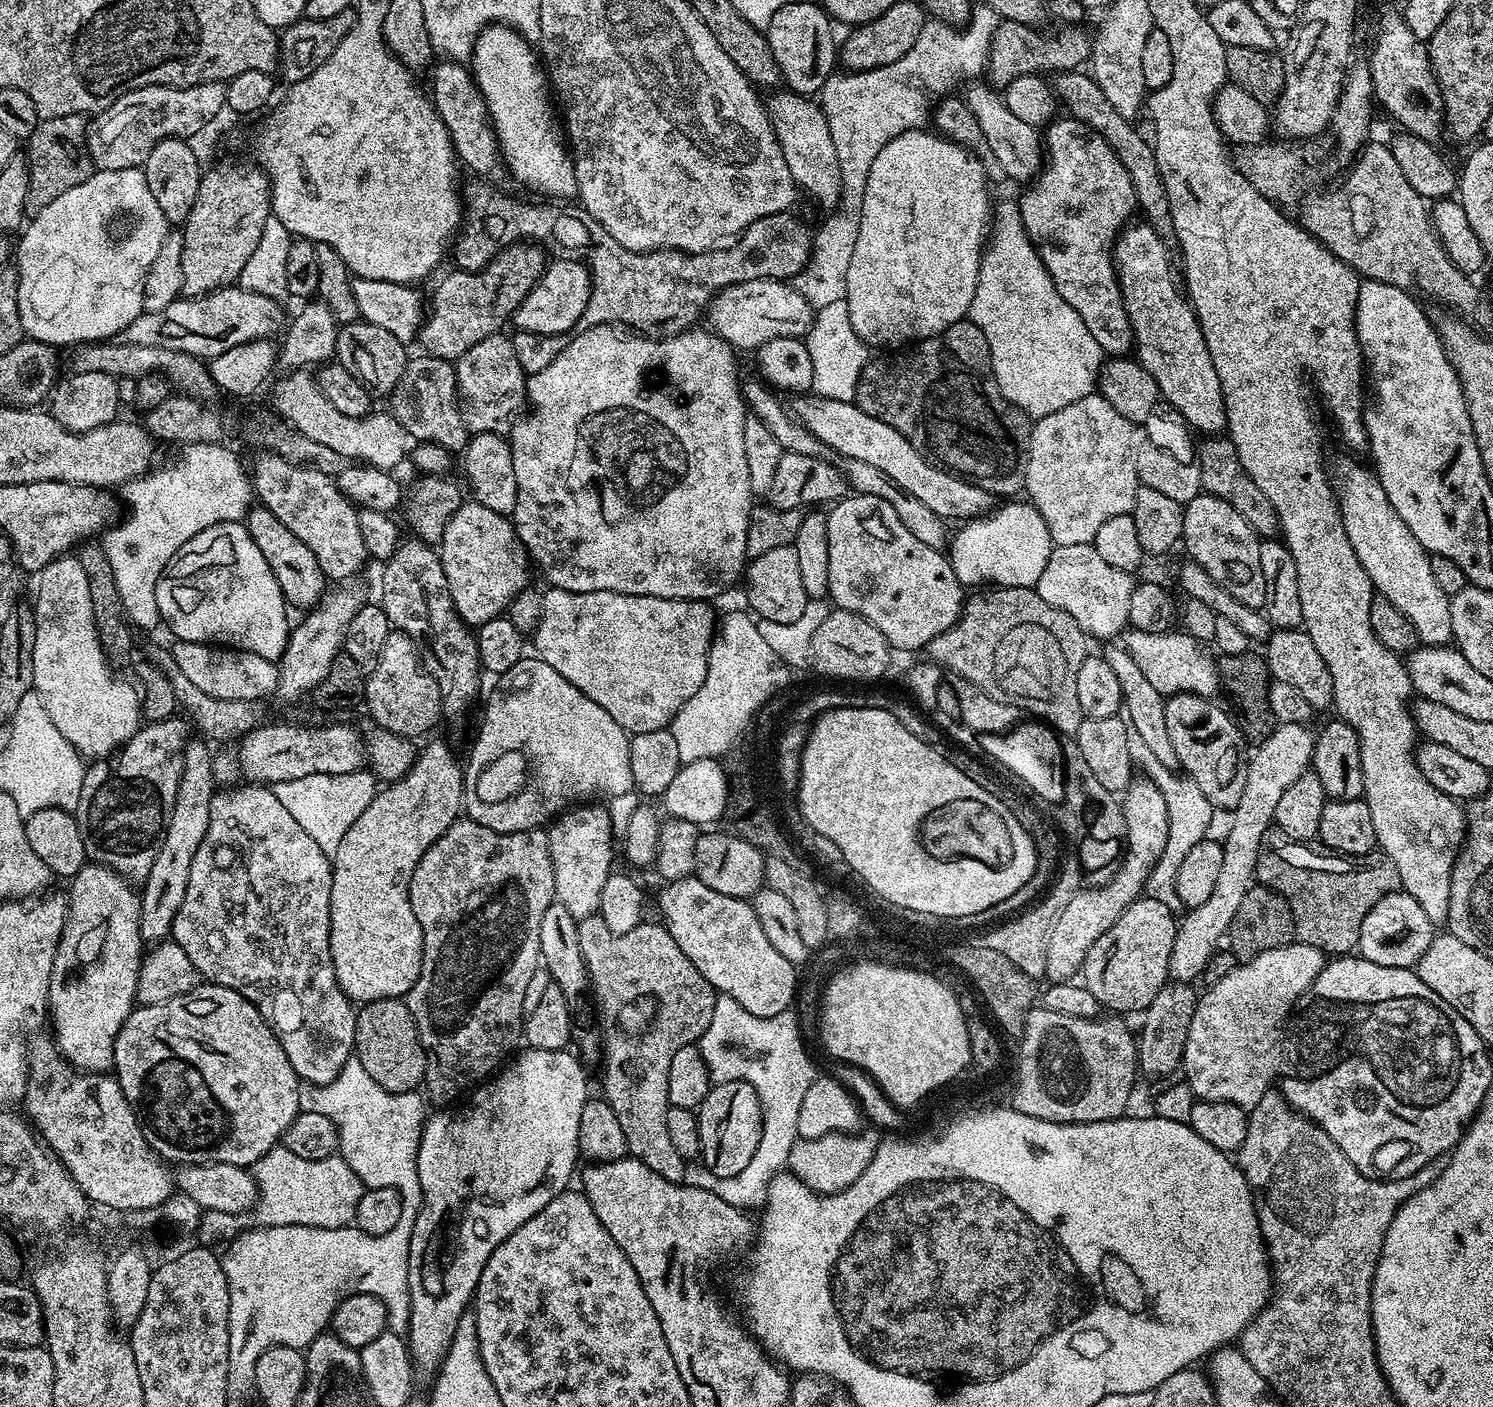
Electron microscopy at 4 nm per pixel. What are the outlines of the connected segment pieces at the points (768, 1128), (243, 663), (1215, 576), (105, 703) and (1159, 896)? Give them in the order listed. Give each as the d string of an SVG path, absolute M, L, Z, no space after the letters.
M717 995L710 1026L706 1026L698 1042L708 1067L708 1079L712 1084L741 1080L754 1086L762 1110L762 1134L754 1158L750 1158L742 1174L718 1178L703 1165L690 1162L684 1167L681 1183L708 1190L736 1208L753 1210L763 1205L768 1196L768 1183L785 1171L791 1147L798 1137L798 1110L802 1110L800 1096L806 1098L806 1090L810 1090L818 1075L818 1069L804 1049L804 1042L795 1011L774 1014L774 1018L758 1018L742 1010L734 998Z
M176 640L170 649L182 673L210 698L263 701L264 696L271 697L275 693L280 681L277 661L267 660L258 654L189 640Z
M1201 494L1184 505L1182 548L1222 590L1228 591L1242 605L1259 610L1266 602L1266 577L1262 575L1260 542L1261 537L1257 536L1250 522L1246 522L1246 518L1242 518L1242 514L1238 514L1238 510L1222 498Z
M72 554L56 557L55 560L48 563L38 573L38 580L40 580L40 585L36 588L36 602L34 601L36 619L36 637L34 638L33 646L34 690L40 695L41 702L46 706L46 714L50 714L50 722L54 722L54 726L58 726L58 730L62 733L62 738L66 738L66 742L73 744L80 751L81 756L85 758L107 758L113 752L119 750L142 727L141 693L129 677L127 680L124 676L115 676L112 673L111 666L113 667L113 665L110 663L109 655L100 644L99 632L94 622L94 612L90 610L90 582L86 582L86 574L82 571L79 559Z
M1129 731L1130 754L1137 765L1144 767L1143 775L1152 780L1158 786L1162 798L1166 800L1166 814L1168 815L1168 833L1166 834L1166 848L1158 858L1158 862L1150 870L1150 874L1144 883L1143 895L1154 898L1154 902L1162 902L1173 914L1181 911L1182 905L1178 898L1176 889L1176 879L1178 878L1178 866L1182 866L1186 854L1198 846L1208 835L1208 827L1212 824L1214 809L1212 804L1206 800L1206 795L1202 794L1195 782L1179 771L1162 766L1154 754L1150 754L1149 748L1142 743L1142 738L1138 734Z

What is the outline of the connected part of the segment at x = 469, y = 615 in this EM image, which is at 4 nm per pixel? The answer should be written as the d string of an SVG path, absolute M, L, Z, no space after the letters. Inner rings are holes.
M461 503L450 522L446 522L438 551L456 613L469 626L479 626L495 616L505 615L512 599L529 587L530 557L511 519L494 510L486 510L481 504Z

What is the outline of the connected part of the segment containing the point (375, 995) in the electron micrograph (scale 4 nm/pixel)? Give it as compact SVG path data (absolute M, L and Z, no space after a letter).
M432 740L425 748L421 747L417 751L414 766L410 766L410 770L403 778L391 781L387 786L381 787L377 791L375 798L370 802L370 806L366 806L366 810L362 810L362 814L358 814L358 818L354 818L354 826L350 826L350 830L346 830L346 834L342 834L342 842L338 842L338 850L331 853L330 958L334 964L334 974L338 980L338 986L348 995L349 1000L355 1002L357 1005L363 1006L382 998L407 997L409 990L414 986L414 982L418 982L418 974L422 970L424 943L422 942L422 926L418 926L418 918L414 918L414 910L408 901L410 878L414 874L414 870L418 866L422 854L426 854L426 850L430 850L433 842L438 838L442 838L442 834L446 834L448 827L461 815L463 799L464 769L461 761L456 761L456 756L448 749L446 741Z

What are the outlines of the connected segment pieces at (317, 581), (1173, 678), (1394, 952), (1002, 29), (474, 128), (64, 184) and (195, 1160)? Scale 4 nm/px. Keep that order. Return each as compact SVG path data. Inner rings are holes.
M263 506L249 508L246 527L250 538L254 538L254 546L262 550L262 558L270 562L270 570L274 570L274 578L278 578L278 586L285 601L293 609L315 608L326 595L326 587L324 588L326 577L318 566L318 558L314 558L314 554L310 554L310 549L301 540L294 538L294 534L290 534L290 530L286 530L286 526L282 526L282 522L278 522L278 518L274 518L274 514L270 514L268 508Z
M1129 627L1123 633L1122 647L1133 656L1139 669L1146 674L1147 681L1165 698L1172 697L1179 692L1212 698L1216 696L1214 695L1216 691L1218 693L1221 691L1217 657L1213 655L1205 641L1194 638L1188 632L1169 630L1150 634L1146 630Z
M1403 890L1391 892L1374 902L1374 906L1370 906L1370 914L1362 918L1362 930L1358 934L1358 955L1364 960L1378 962L1378 966L1415 969L1422 954L1426 954L1433 935L1432 920L1426 918L1426 910L1422 910L1418 898Z
M1001 19L996 29L992 32L992 41L988 44L988 56L986 55L986 76L993 85L1006 86L1014 82L1019 76L1030 76L1033 74L1059 74L1069 70L1076 70L1080 64L1089 59L1092 54L1093 37L1088 36L1080 26L1061 27L1060 40L1040 32L1039 27L1022 25L1021 22L1014 22Z
M447 58L439 62L433 63L430 68L430 73L432 72L430 99L450 134L459 163L463 167L465 164L472 171L469 173L477 177L500 182L500 179L506 176L500 144L496 140L496 130L492 127L492 119L488 117L488 107L478 90L475 78L463 63Z
M66 114L62 118L41 120L26 142L28 162L28 208L39 210L50 206L58 194L74 190L94 171L92 159L88 156L89 121L78 114Z
M202 982L194 990L182 994L178 998L170 998L170 1002L158 1002L133 1007L132 1013L124 1020L123 1026L118 1030L118 1036L114 1042L114 1058L112 1068L116 1081L122 1086L122 1090L128 1099L128 1105L136 1112L140 1120L140 1129L146 1138L146 1142L156 1155L164 1162L173 1160L173 1165L182 1164L236 1164L240 1168L247 1169L256 1164L262 1154L266 1154L271 1148L277 1147L284 1139L284 1131L294 1122L294 1118L300 1112L300 1085L302 1083L297 1076L294 1066L290 1066L290 1058L286 1058L286 1050L278 1042L278 1038L270 1030L270 1026L258 1014L258 1010L238 990L230 990L221 984Z

